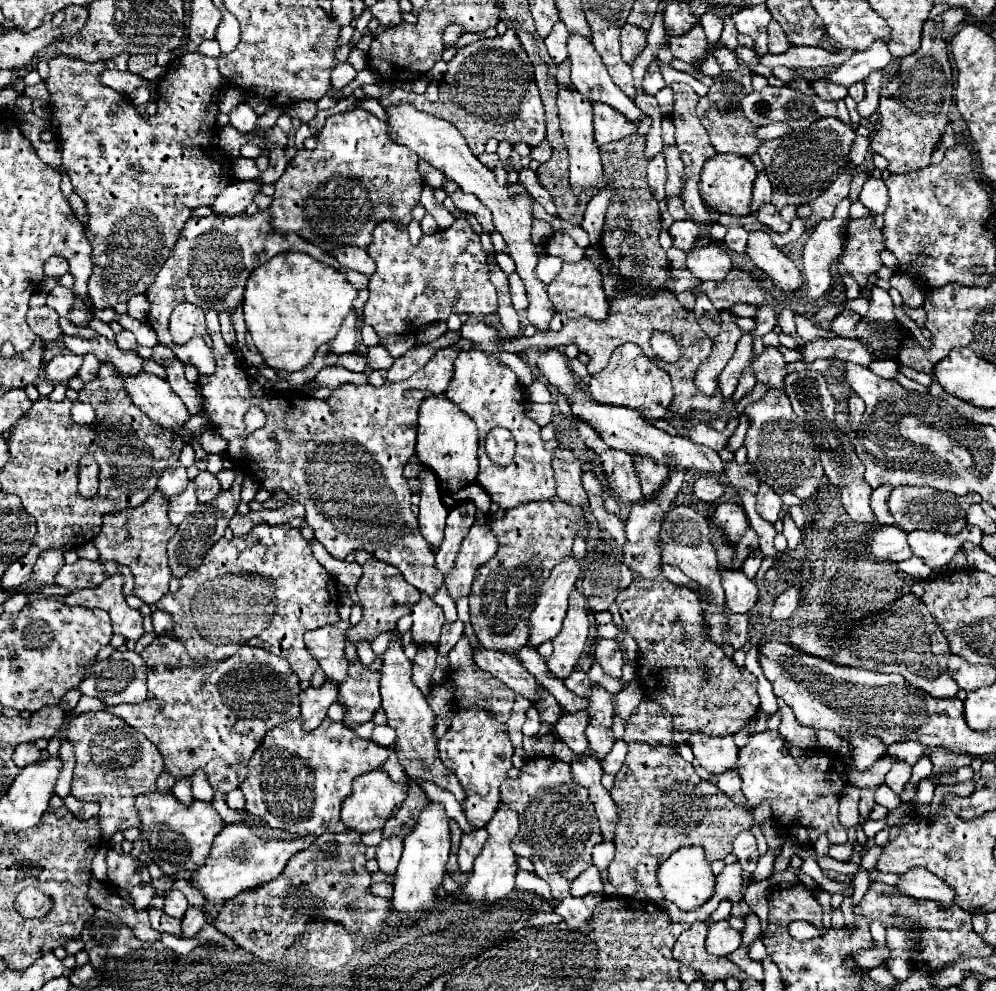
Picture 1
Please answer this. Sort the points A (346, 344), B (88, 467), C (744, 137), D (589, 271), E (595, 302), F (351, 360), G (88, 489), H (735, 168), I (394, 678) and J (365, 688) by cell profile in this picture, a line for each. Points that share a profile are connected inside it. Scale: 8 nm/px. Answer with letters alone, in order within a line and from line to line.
A
B G
C
D E
F
H
I
J

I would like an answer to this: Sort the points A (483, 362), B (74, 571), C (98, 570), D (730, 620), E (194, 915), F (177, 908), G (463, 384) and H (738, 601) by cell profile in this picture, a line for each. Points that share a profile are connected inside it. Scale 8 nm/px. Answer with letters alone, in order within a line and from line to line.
A G
B C
D
E
F
H

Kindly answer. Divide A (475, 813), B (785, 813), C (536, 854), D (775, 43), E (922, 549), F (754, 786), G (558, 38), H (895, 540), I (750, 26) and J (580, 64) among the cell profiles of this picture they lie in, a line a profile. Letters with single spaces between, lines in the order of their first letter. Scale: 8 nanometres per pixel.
A
B F
C
D
E
G
H
I
J

